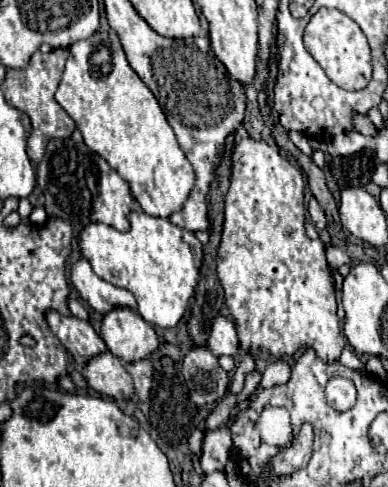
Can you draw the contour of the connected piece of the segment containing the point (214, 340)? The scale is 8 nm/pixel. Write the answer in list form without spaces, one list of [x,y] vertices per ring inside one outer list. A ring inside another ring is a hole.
[[[216,316],[210,326],[210,336],[208,336],[208,348],[216,354],[228,354],[234,356],[238,352],[238,334],[234,328],[234,322],[226,316]]]

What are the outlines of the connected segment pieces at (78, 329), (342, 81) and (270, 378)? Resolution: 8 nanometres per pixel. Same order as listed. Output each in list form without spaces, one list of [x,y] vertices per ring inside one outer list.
[[[46,312],[46,322],[50,330],[60,338],[64,348],[72,352],[78,364],[106,350],[104,340],[94,332],[88,320],[80,320],[76,316],[64,316],[60,312]]]
[[[320,8],[308,22],[304,32],[304,44],[306,50],[312,54],[312,58],[322,66],[326,76],[346,90],[360,90],[370,82],[372,66],[370,66],[370,46],[362,30],[354,20],[350,20],[340,10]]]
[[[276,360],[276,362],[266,366],[262,382],[258,384],[258,388],[272,388],[276,384],[286,384],[288,378],[290,378],[290,362]]]

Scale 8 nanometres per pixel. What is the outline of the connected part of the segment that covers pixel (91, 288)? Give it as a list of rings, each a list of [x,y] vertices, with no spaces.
[[[80,258],[72,264],[70,282],[78,290],[80,298],[86,300],[96,312],[106,314],[116,306],[128,306],[136,310],[136,298],[126,288],[118,288],[96,276],[86,258]]]

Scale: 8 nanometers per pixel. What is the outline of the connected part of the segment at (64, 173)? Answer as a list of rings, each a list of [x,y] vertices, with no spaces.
[[[72,138],[48,140],[44,158],[36,164],[36,182],[44,194],[46,212],[72,224],[74,234],[88,222],[102,222],[116,230],[128,230],[130,226],[126,218],[134,204],[130,186],[86,144],[78,144]]]

